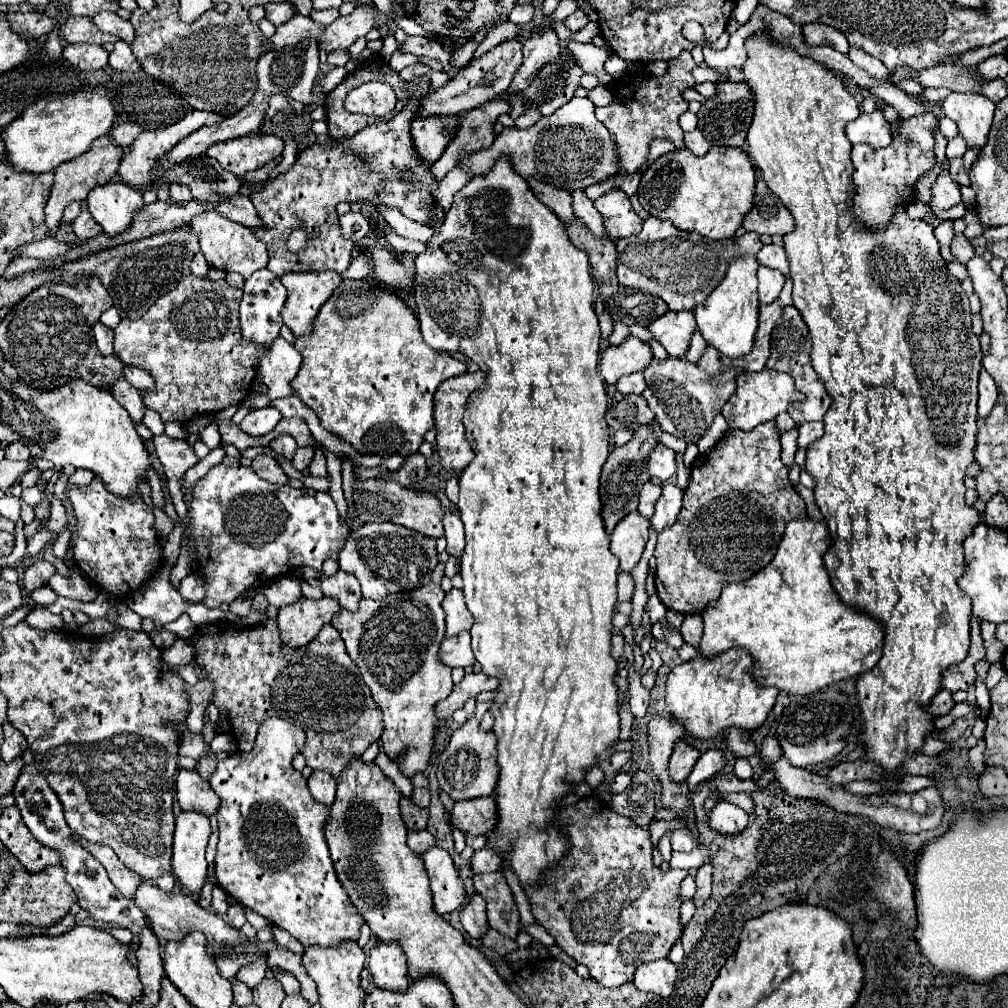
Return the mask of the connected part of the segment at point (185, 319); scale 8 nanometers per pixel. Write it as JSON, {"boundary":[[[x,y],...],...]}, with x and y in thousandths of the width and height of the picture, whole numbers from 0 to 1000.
{"boundary":[[[192,272],[183,274],[183,278],[159,294],[151,302],[151,306],[137,317],[123,315],[113,325],[113,349],[125,361],[133,361],[151,371],[155,379],[155,389],[141,389],[145,405],[159,411],[161,419],[187,419],[194,411],[218,409],[230,401],[238,401],[244,397],[250,385],[250,375],[254,373],[254,365],[258,361],[258,353],[262,351],[260,343],[244,339],[238,333],[238,317],[236,306],[240,298],[240,288],[226,284],[222,278],[206,278],[196,276]]]}

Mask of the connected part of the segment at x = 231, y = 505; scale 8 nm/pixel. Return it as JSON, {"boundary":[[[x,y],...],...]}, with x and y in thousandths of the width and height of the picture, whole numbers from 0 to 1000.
{"boundary":[[[222,452],[220,458],[210,462],[204,472],[200,472],[190,486],[190,500],[188,500],[188,518],[187,518],[187,532],[188,544],[198,560],[198,567],[202,573],[202,599],[206,603],[218,603],[218,599],[230,599],[236,591],[260,583],[266,575],[274,571],[282,571],[298,562],[308,562],[312,565],[319,565],[323,556],[335,558],[335,548],[345,536],[349,528],[349,518],[353,513],[350,497],[351,461],[347,456],[339,456],[339,484],[345,499],[343,516],[337,514],[333,500],[329,498],[325,488],[313,486],[294,486],[290,482],[276,482],[268,480],[254,472],[248,462],[242,462],[238,452]]]}

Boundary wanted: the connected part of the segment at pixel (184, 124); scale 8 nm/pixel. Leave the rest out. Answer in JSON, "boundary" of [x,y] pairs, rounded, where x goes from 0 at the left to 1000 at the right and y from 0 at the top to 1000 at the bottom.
{"boundary":[[[188,109],[183,117],[179,117],[175,123],[171,125],[165,125],[165,127],[157,127],[157,129],[147,129],[147,131],[141,131],[135,141],[131,143],[131,151],[129,153],[123,153],[121,161],[119,161],[119,169],[117,169],[117,175],[129,185],[129,187],[135,187],[135,188],[145,188],[145,185],[151,181],[151,167],[153,167],[153,161],[157,155],[165,153],[169,147],[175,145],[175,141],[179,141],[181,137],[188,135],[190,131],[194,131],[196,127],[202,127],[202,125],[210,125],[210,123],[218,123],[222,117],[226,115],[218,115],[218,113],[212,113],[212,111],[198,111],[198,109]]]}

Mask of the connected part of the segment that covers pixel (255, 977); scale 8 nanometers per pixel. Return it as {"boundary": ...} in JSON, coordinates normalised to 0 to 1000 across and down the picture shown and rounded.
{"boundary":[[[256,950],[252,956],[248,956],[246,960],[238,960],[238,974],[246,976],[246,980],[252,980],[254,976],[258,976],[258,972],[262,972],[262,964],[264,964],[264,952]]]}

